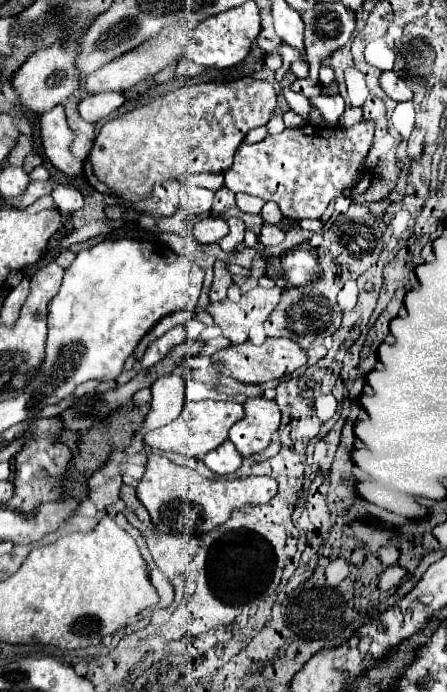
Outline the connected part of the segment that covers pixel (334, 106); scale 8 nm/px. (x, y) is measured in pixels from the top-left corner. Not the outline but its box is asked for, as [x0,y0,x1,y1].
[313,95,345,127]

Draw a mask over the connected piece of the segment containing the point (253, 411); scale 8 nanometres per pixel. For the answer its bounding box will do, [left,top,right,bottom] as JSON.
[229,397,281,459]

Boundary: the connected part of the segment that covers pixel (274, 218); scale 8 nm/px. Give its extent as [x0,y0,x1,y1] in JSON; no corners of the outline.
[261,201,283,225]

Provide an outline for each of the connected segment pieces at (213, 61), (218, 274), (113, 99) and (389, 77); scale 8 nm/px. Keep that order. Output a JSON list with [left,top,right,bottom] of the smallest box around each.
[[185,1,261,69],[209,261,233,303],[79,91,125,123],[381,71,413,101]]

